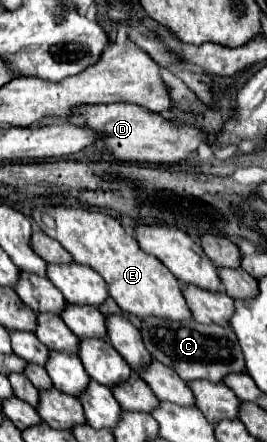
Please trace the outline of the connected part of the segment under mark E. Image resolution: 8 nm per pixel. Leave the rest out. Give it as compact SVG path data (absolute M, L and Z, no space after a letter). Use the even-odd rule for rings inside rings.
M64 206L34 210L32 216L40 224L42 232L58 240L72 254L74 262L90 266L106 280L110 296L116 300L124 314L138 316L140 320L148 316L172 322L192 320L192 312L182 296L182 288L176 276L170 274L156 256L146 254L112 216Z

